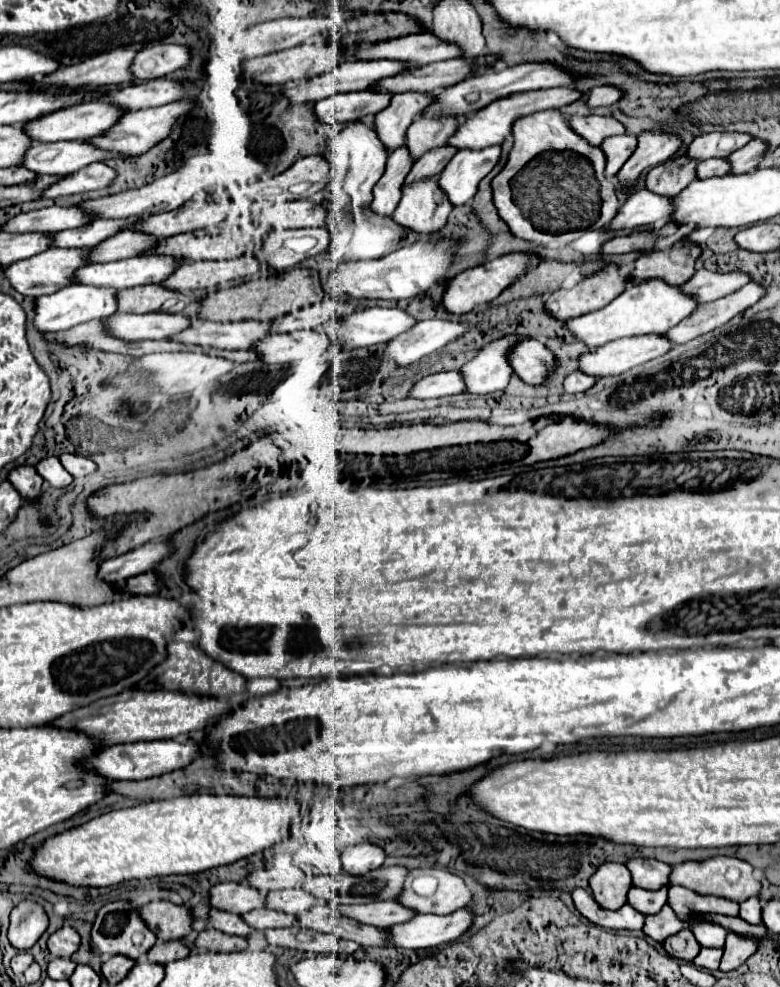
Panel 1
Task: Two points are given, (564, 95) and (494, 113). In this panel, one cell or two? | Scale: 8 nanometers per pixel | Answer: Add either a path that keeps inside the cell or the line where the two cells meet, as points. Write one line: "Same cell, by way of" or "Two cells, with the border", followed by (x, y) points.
Same cell, by way of (496, 117)

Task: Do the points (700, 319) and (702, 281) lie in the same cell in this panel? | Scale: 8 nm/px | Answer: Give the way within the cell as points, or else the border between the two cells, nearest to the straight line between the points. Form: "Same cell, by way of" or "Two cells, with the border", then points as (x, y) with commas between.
Two cells, with the border (698, 304), (712, 302), (717, 300), (717, 298), (732, 294), (750, 281)

